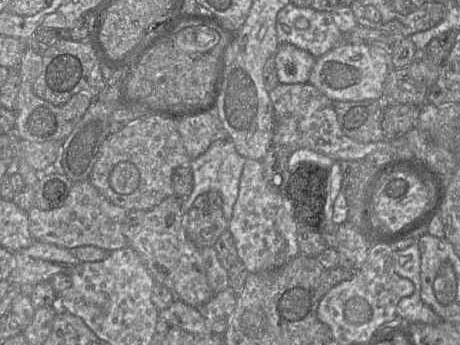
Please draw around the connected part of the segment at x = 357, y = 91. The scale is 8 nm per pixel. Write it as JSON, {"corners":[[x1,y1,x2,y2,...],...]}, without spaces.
{"corners":[[342,41,333,49,331,49,329,52,327,52,323,56,316,59,316,62,311,71,308,83,314,85,318,90,320,90,324,95,326,95,332,101,362,101,362,100,368,100,368,99,381,99,382,94,383,94,384,83,385,83,388,72,391,69,400,69,400,68,391,68,390,56,391,55,386,54,382,50,373,48,369,44,351,44,351,43]]}

